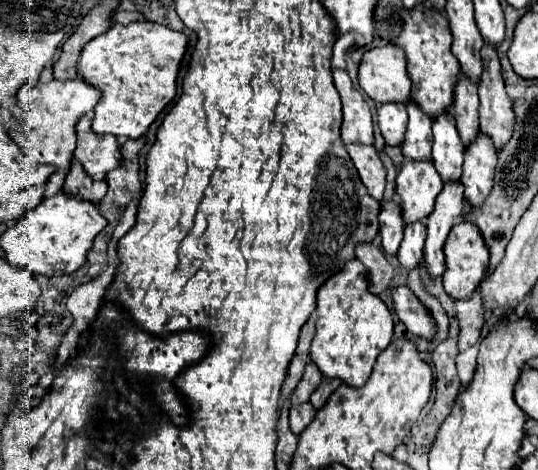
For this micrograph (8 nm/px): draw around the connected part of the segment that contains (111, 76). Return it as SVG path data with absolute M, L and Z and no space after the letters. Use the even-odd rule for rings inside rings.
M147 20L129 22L129 24L113 24L107 32L99 34L91 42L85 44L81 58L79 58L79 76L85 78L91 86L101 90L101 102L95 106L93 130L97 134L113 134L113 136L127 136L137 140L143 136L159 112L175 98L177 94L177 76L181 60L187 52L189 38L183 32L171 30L161 24L153 24Z

